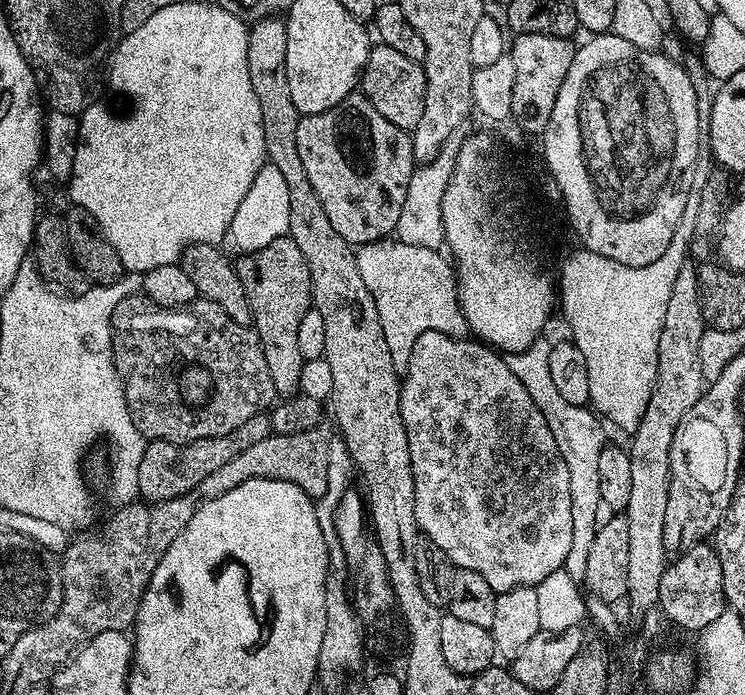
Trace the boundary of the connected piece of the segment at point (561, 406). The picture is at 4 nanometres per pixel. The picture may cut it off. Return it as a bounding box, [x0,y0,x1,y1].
[507,338,606,582]

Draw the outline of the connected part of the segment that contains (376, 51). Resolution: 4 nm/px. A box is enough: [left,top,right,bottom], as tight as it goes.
[359,43,426,130]

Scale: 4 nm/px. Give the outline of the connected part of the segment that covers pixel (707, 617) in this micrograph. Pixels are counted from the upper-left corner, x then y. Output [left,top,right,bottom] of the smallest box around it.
[658,542,726,634]

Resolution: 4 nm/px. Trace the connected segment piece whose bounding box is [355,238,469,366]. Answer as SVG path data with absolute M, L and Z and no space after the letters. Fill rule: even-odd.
M400 240L361 244L355 249L358 274L366 282L366 290L376 303L378 318L384 316L382 328L388 328L386 346L390 346L392 361L397 366L407 365L412 344L426 330L438 330L451 336L464 336L468 323L460 311L456 297L456 273L453 265L439 255L437 249L426 246L404 245Z

